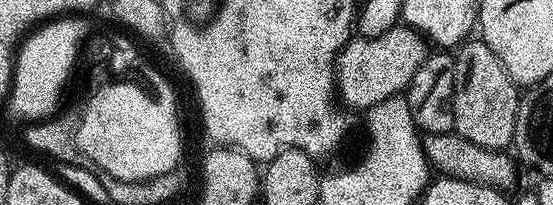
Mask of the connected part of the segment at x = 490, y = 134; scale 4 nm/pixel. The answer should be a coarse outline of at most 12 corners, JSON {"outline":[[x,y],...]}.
{"outline":[[479,37],[459,44],[455,134],[504,151],[522,98]]}

